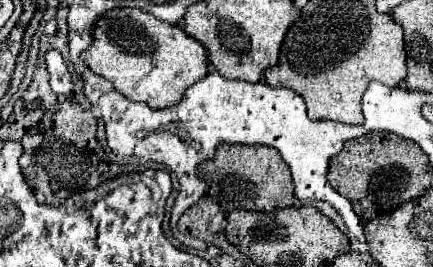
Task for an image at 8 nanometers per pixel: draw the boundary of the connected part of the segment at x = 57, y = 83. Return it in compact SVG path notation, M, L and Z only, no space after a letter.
M49 49L47 55L45 55L45 65L47 65L51 89L53 89L55 93L59 93L59 95L71 93L71 91L73 91L73 81L71 81L71 75L69 75L69 71L67 71L67 65L65 65L61 53Z

